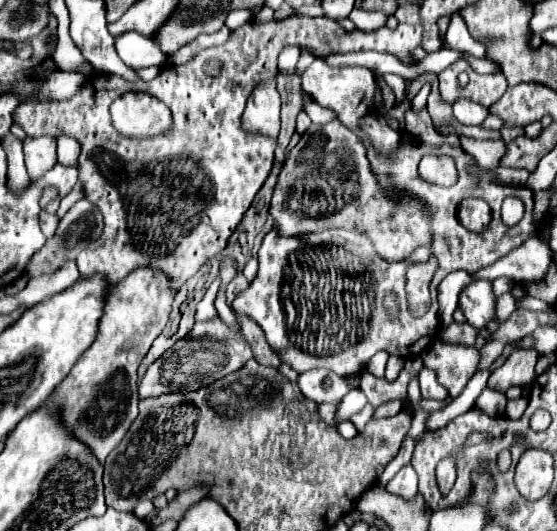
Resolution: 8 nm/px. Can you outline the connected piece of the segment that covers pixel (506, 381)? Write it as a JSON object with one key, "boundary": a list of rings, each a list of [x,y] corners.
{"boundary":[[[512,351],[510,357],[504,361],[504,365],[500,365],[494,371],[487,382],[487,386],[496,389],[500,393],[506,393],[510,387],[522,387],[534,381],[536,367],[538,361],[538,351]]]}

